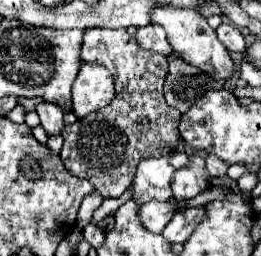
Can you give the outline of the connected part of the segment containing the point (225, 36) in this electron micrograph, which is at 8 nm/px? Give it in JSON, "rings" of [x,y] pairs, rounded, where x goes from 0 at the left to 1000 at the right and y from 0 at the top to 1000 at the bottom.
{"rings":[[[847,94],[824,125],[831,125],[839,156],[854,164],[854,180],[877,203],[939,203],[939,148],[931,148],[931,133],[916,125],[908,102],[893,102],[893,94]]]}

